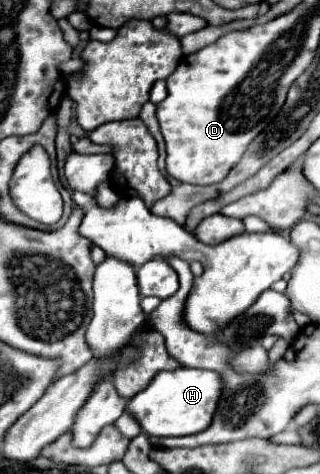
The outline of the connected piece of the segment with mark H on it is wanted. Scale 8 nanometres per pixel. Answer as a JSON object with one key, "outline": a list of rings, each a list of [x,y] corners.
{"outline":[[[178,368],[174,372],[158,372],[152,382],[132,396],[126,404],[126,410],[136,416],[144,434],[148,436],[188,436],[202,432],[210,426],[222,384],[216,372],[210,370],[192,370]]]}

